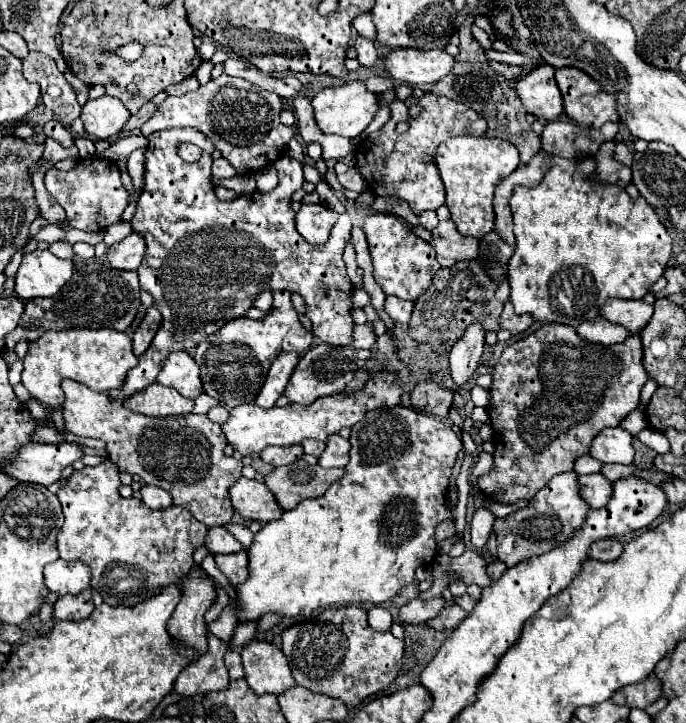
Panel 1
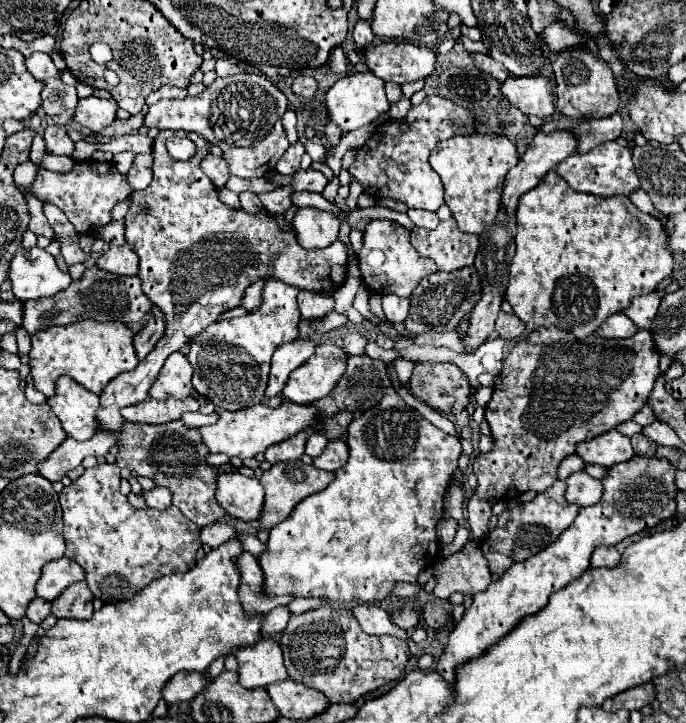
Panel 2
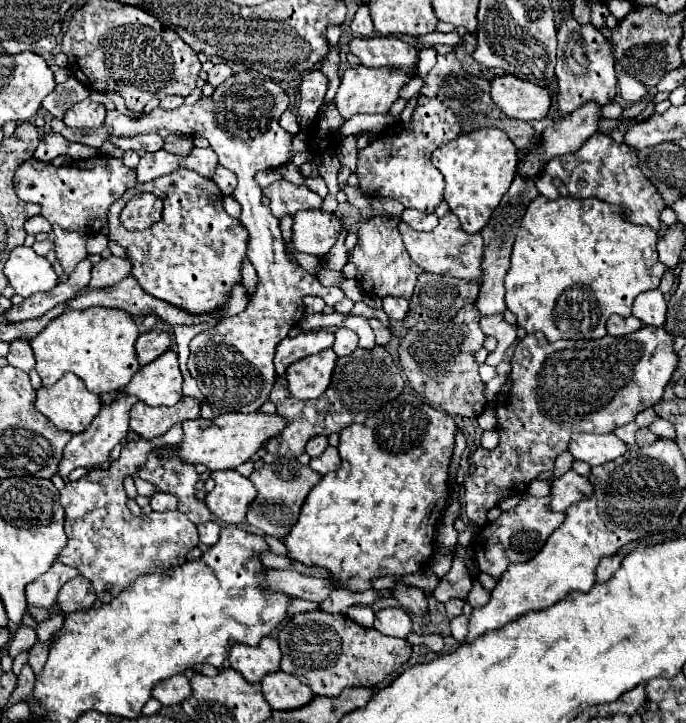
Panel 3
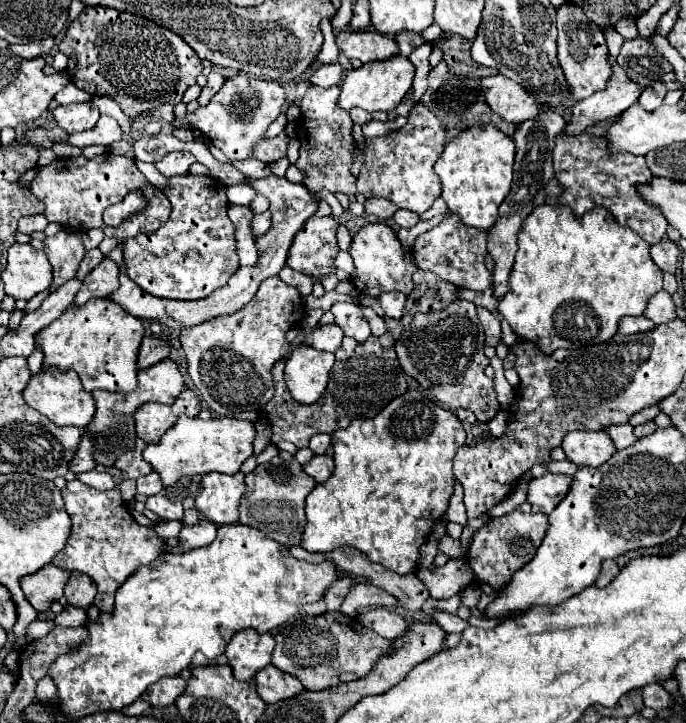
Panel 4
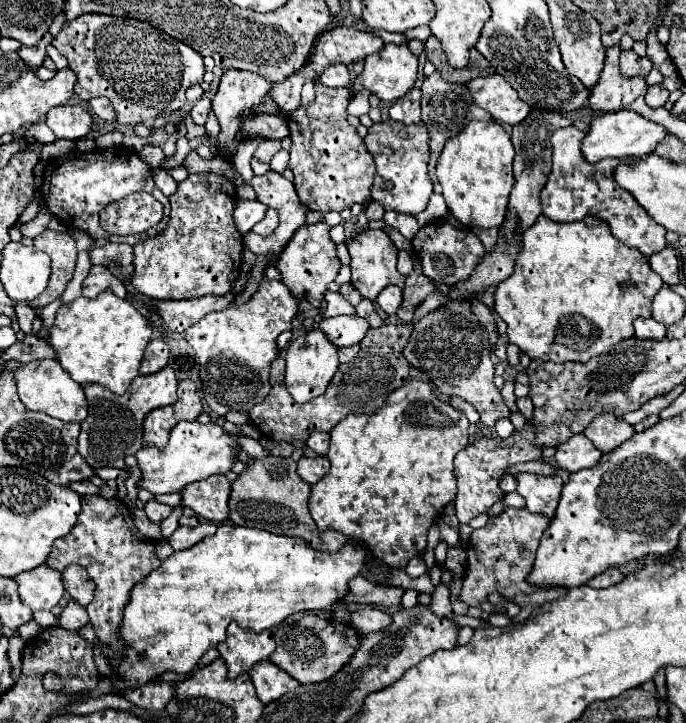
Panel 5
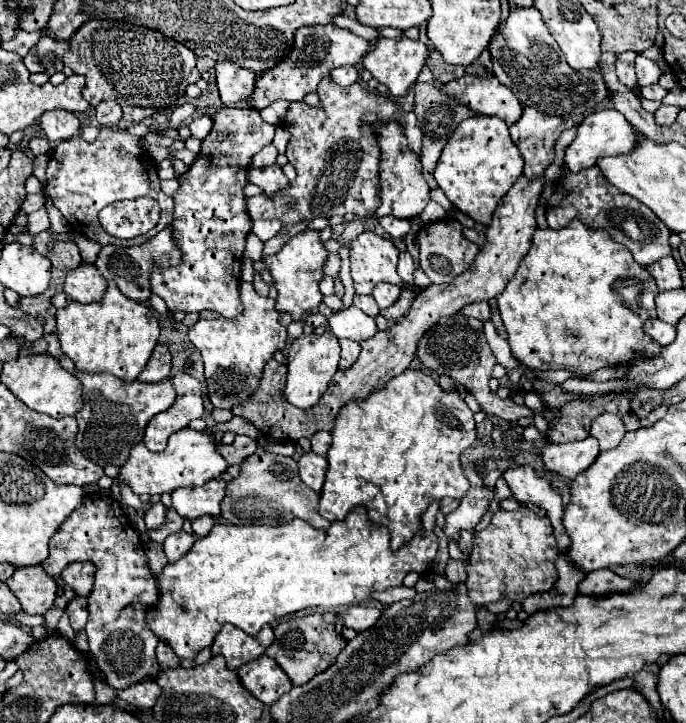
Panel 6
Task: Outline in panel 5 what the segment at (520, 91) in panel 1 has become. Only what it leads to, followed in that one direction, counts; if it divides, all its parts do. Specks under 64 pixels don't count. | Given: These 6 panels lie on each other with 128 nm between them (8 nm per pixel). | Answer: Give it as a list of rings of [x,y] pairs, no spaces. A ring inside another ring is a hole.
[[[500,74],[476,78],[468,82],[466,88],[468,92],[472,92],[472,100],[480,108],[488,110],[492,118],[500,124],[514,126],[522,122],[530,112],[530,106],[518,98],[516,90]]]

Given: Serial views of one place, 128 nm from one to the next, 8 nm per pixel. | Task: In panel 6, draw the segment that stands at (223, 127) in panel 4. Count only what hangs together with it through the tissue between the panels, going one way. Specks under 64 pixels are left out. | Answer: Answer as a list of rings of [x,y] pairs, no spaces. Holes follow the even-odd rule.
[[[216,62],[216,82],[220,90],[220,98],[226,106],[234,106],[236,102],[248,98],[254,92],[256,74],[240,68],[232,62]],[[268,144],[252,157],[250,168],[263,168],[275,164],[277,156],[278,150],[276,150],[276,146]]]

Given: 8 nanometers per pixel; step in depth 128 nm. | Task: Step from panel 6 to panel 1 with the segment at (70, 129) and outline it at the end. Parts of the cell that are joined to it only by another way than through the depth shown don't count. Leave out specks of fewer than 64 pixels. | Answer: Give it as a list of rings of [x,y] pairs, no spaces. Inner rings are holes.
[[[100,96],[96,100],[88,100],[82,106],[80,118],[82,118],[84,128],[90,136],[106,140],[122,130],[128,116],[130,116],[130,112],[118,98]]]

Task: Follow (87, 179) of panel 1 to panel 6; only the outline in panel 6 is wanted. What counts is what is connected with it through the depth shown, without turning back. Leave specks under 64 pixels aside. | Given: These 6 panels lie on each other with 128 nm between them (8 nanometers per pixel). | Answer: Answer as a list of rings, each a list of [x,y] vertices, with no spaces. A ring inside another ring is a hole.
[[[100,128],[100,134],[96,142],[86,142],[80,136],[74,136],[72,140],[56,144],[54,152],[50,154],[48,170],[48,194],[52,196],[54,206],[62,212],[62,216],[68,220],[68,226],[74,234],[82,234],[90,240],[104,244],[120,244],[120,246],[132,246],[132,244],[144,244],[154,234],[170,226],[172,222],[172,208],[174,202],[160,190],[160,178],[156,174],[156,164],[150,158],[150,154],[144,150],[140,138],[132,136],[126,128]],[[148,196],[158,200],[160,204],[160,220],[158,226],[152,228],[146,236],[140,236],[136,240],[118,240],[114,236],[108,236],[98,222],[98,212],[116,202],[126,198],[138,198]]]

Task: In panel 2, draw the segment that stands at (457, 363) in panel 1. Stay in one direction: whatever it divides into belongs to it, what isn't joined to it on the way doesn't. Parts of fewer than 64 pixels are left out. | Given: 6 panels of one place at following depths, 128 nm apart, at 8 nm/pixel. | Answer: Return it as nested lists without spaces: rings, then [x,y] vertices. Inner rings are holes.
[[[500,208],[496,220],[492,224],[488,224],[488,228],[484,228],[484,232],[480,234],[480,248],[476,254],[476,272],[480,272],[480,280],[482,280],[482,298],[476,304],[476,308],[472,308],[470,312],[470,326],[468,326],[468,336],[462,340],[466,348],[476,350],[486,338],[488,334],[494,330],[494,320],[502,310],[502,302],[504,302],[504,292],[506,292],[506,284],[508,284],[508,268],[514,256],[514,236],[518,230],[518,222],[516,222],[516,214],[508,216],[506,208]]]

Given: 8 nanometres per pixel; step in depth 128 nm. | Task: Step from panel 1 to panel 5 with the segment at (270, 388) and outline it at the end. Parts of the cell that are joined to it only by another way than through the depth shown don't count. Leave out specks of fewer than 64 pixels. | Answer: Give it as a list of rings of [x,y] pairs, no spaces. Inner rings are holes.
[[[334,316],[324,318],[320,322],[320,330],[340,348],[360,344],[360,340],[370,330],[370,324],[366,320],[360,320],[360,316]]]

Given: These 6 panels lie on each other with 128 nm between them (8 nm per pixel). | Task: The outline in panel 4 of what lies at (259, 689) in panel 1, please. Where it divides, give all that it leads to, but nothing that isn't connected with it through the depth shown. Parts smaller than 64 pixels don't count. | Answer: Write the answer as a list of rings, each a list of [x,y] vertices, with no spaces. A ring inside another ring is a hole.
[[[240,630],[232,636],[224,654],[234,670],[236,680],[250,680],[258,670],[270,664],[272,650],[274,650],[272,634]]]

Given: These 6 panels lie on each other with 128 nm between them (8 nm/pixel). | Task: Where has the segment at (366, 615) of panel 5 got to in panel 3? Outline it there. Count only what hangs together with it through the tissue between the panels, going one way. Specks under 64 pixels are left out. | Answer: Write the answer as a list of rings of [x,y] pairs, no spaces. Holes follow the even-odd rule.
[[[384,608],[376,612],[376,620],[372,628],[386,636],[406,638],[412,632],[412,622],[408,612],[404,612],[402,608]]]

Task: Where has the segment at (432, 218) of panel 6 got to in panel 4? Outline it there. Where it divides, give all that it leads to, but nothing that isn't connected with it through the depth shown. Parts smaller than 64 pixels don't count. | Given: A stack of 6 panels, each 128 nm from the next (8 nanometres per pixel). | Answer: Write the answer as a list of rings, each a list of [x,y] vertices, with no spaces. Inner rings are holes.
[[[438,198],[438,200],[432,204],[432,208],[430,208],[430,210],[426,210],[426,212],[420,216],[420,220],[430,220],[430,218],[434,218],[434,216],[440,216],[440,214],[444,214],[446,210],[448,210],[446,202],[444,202],[442,198]]]

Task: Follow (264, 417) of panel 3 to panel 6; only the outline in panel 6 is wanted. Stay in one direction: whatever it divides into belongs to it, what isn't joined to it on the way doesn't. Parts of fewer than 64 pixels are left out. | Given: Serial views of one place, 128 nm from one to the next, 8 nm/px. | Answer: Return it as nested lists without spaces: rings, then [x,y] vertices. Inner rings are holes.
[[[184,428],[170,436],[164,452],[150,452],[144,444],[132,448],[126,464],[120,468],[118,484],[128,486],[134,494],[164,494],[184,486],[202,486],[206,480],[220,476],[226,470],[226,460],[216,452],[214,438],[206,432]]]

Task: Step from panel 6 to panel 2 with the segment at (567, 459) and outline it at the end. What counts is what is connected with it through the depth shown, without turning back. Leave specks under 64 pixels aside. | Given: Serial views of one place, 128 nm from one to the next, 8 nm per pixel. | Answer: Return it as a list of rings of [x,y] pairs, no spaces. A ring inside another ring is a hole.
[[[610,430],[592,440],[580,442],[576,446],[576,454],[588,464],[598,464],[598,466],[610,468],[616,462],[630,460],[634,456],[634,450],[630,446],[628,436],[622,436],[616,430]]]

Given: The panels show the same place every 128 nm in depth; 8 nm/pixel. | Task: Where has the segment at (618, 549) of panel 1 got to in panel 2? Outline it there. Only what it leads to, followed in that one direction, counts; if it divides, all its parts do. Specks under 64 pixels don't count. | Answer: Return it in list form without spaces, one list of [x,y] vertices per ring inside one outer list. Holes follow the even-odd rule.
[[[614,546],[596,548],[592,554],[592,568],[610,568],[616,566],[620,560],[620,552]]]

